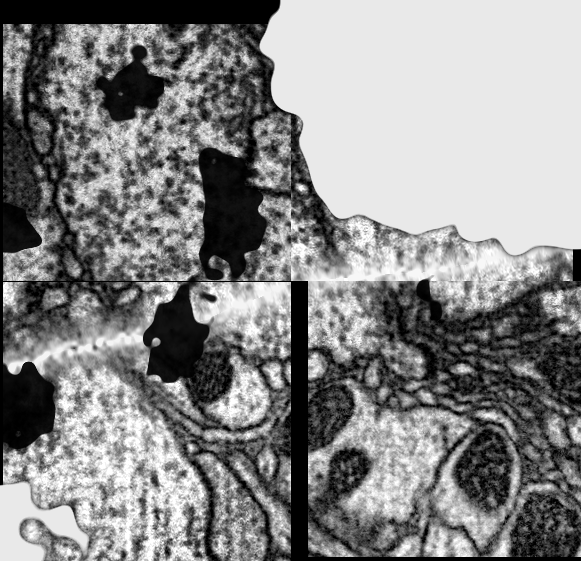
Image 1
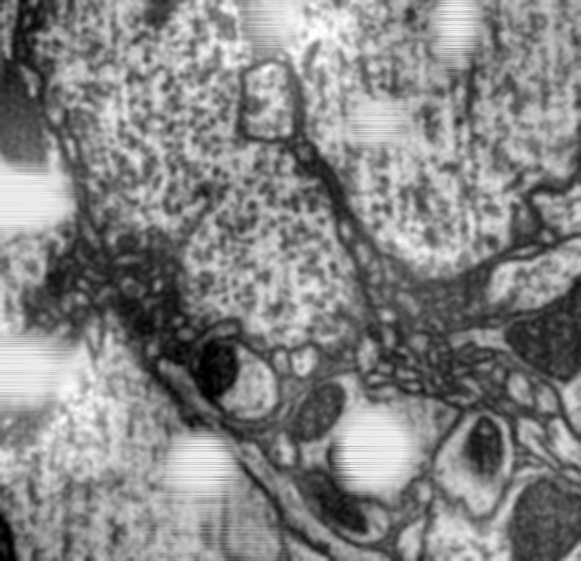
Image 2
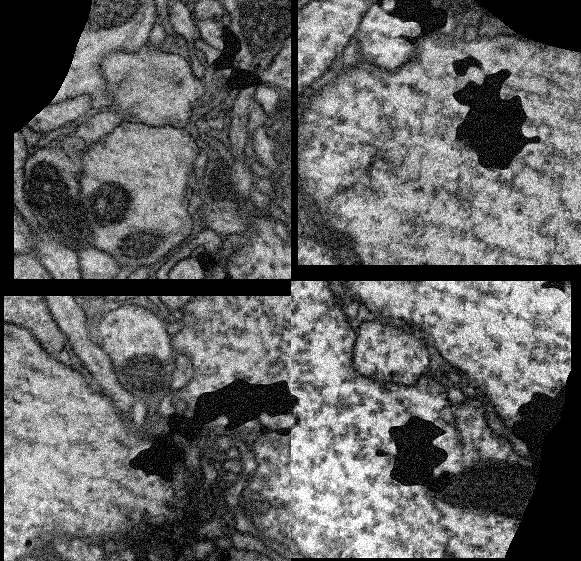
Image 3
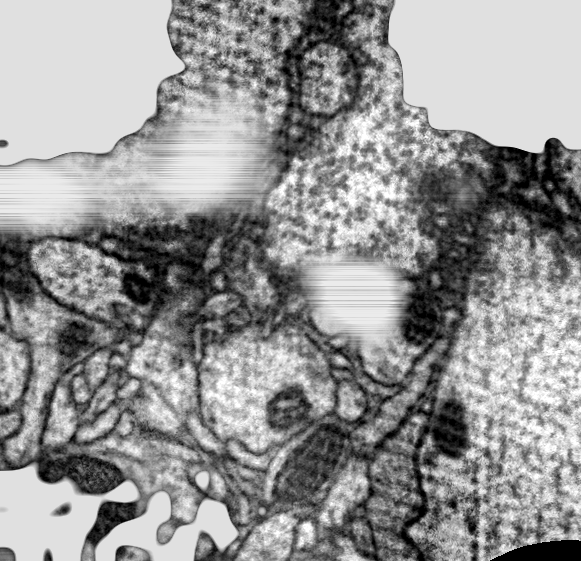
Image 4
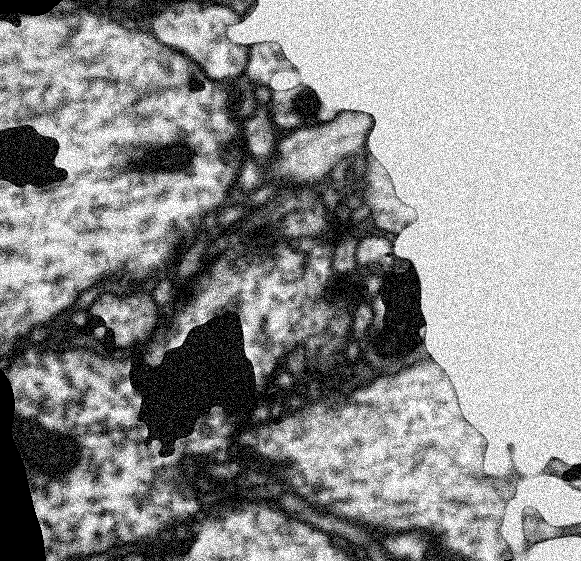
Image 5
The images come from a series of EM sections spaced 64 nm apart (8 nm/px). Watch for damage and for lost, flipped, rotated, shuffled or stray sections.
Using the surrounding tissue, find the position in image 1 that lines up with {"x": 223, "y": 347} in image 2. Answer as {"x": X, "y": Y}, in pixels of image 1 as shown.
{"x": 217, "y": 350}

